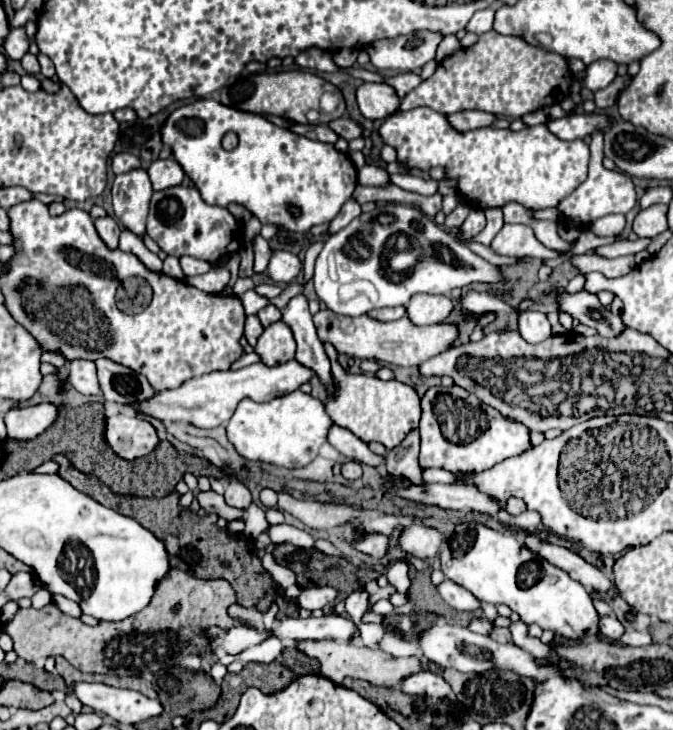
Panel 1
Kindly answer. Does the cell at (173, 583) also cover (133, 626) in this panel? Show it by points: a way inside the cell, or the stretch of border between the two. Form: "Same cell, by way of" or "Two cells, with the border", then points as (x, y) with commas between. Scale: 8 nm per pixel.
Same cell, by way of (159, 611)

